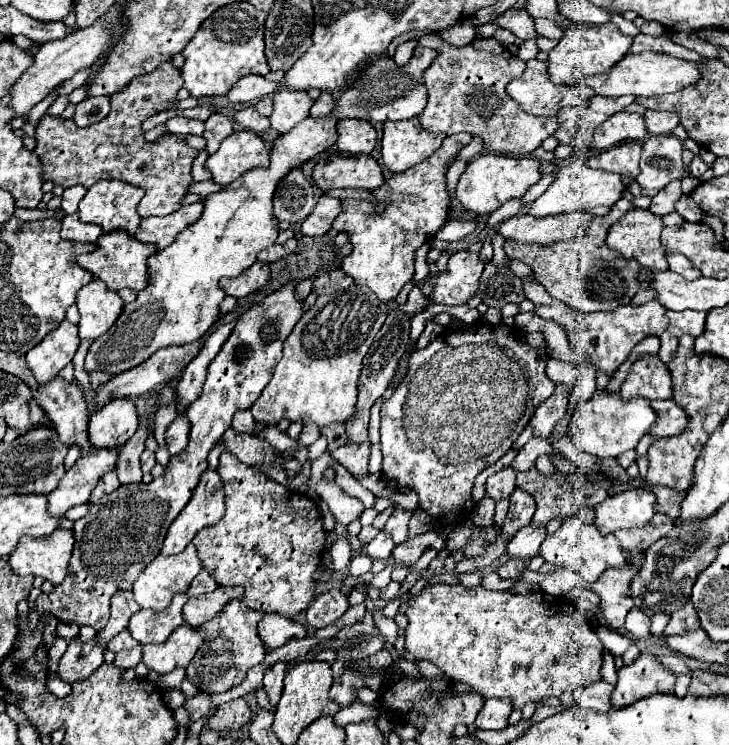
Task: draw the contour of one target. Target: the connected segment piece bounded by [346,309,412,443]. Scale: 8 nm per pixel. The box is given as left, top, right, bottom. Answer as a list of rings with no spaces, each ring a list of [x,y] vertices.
[[[396,309],[396,311],[388,311],[388,317],[382,325],[382,329],[376,333],[374,343],[368,351],[368,355],[364,357],[364,365],[362,365],[362,373],[360,373],[360,381],[358,381],[358,405],[356,405],[356,413],[352,419],[346,421],[346,433],[348,439],[352,443],[366,443],[368,439],[368,415],[370,415],[370,407],[374,405],[374,401],[378,397],[384,395],[384,391],[388,389],[388,383],[392,379],[392,375],[396,373],[398,367],[398,359],[404,355],[406,345],[408,345],[408,333],[410,333],[410,315]]]

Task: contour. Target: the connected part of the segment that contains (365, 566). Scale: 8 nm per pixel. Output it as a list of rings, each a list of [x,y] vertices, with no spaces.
[[[364,553],[356,555],[356,557],[350,561],[350,567],[348,567],[350,575],[354,575],[354,577],[362,577],[362,575],[366,575],[370,569],[372,569],[372,559],[370,559],[368,555],[364,555]]]

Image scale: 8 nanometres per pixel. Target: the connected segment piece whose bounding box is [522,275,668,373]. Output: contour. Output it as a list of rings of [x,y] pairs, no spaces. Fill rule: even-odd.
[[[534,275],[522,279],[524,293],[530,301],[534,301],[536,309],[534,313],[544,319],[554,319],[560,323],[568,337],[570,345],[586,355],[592,357],[592,363],[606,373],[614,373],[630,355],[632,347],[640,343],[648,335],[662,335],[668,329],[668,317],[666,317],[666,307],[658,301],[648,301],[644,305],[622,305],[616,311],[598,311],[598,313],[588,313],[580,315],[572,307],[566,307],[562,301],[556,301],[544,291],[544,285],[534,279]]]

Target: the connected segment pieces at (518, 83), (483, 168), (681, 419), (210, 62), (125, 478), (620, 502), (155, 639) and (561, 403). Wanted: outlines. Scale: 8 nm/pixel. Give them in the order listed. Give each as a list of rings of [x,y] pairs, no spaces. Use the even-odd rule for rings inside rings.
[[[530,59],[526,61],[526,71],[520,79],[512,79],[512,83],[508,83],[506,93],[530,115],[538,115],[538,117],[546,117],[544,113],[558,113],[560,107],[580,107],[584,103],[588,103],[588,99],[594,97],[594,91],[588,87],[572,87],[572,85],[556,85],[550,81],[548,75],[548,61],[540,61],[540,59]]]
[[[482,153],[474,157],[456,185],[456,199],[460,205],[476,215],[490,215],[510,197],[522,197],[542,177],[540,161],[532,157],[502,157],[494,153]]]
[[[674,399],[670,401],[652,401],[652,407],[660,413],[660,419],[656,427],[652,427],[654,437],[672,437],[680,435],[684,427],[688,425],[688,415],[684,415],[684,407],[676,405]]]
[[[236,1],[220,7],[212,13],[196,31],[192,41],[184,49],[186,63],[182,67],[184,87],[192,97],[226,95],[232,85],[244,75],[266,75],[268,63],[264,55],[264,11],[256,11],[248,1]]]
[[[140,423],[138,431],[134,433],[134,437],[124,445],[124,449],[120,451],[120,459],[118,459],[118,479],[122,485],[128,483],[140,483],[142,481],[142,471],[140,471],[140,455],[144,451],[144,441],[146,441],[148,433],[144,429],[144,425]]]
[[[648,489],[622,491],[596,505],[596,527],[606,535],[618,529],[646,527],[654,515],[656,497]]]
[[[176,593],[172,597],[172,603],[164,611],[150,611],[150,609],[140,609],[130,617],[128,631],[130,635],[146,645],[146,643],[164,643],[170,633],[184,623],[182,607],[188,601],[186,593]]]
[[[556,383],[556,389],[554,393],[536,409],[534,417],[530,419],[530,425],[534,427],[534,435],[536,437],[542,437],[542,439],[548,439],[548,435],[552,433],[554,425],[566,417],[568,413],[568,389],[566,385],[562,383]]]

